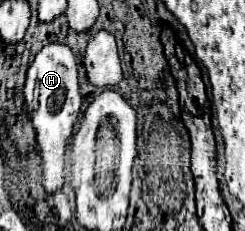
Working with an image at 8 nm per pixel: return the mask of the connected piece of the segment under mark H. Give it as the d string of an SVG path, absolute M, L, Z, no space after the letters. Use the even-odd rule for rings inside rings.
M47 44L37 52L35 60L27 70L25 80L27 110L31 124L37 134L37 146L43 158L43 188L53 194L63 186L63 160L65 146L73 134L73 124L81 110L81 94L77 84L77 62L75 54L67 44Z

